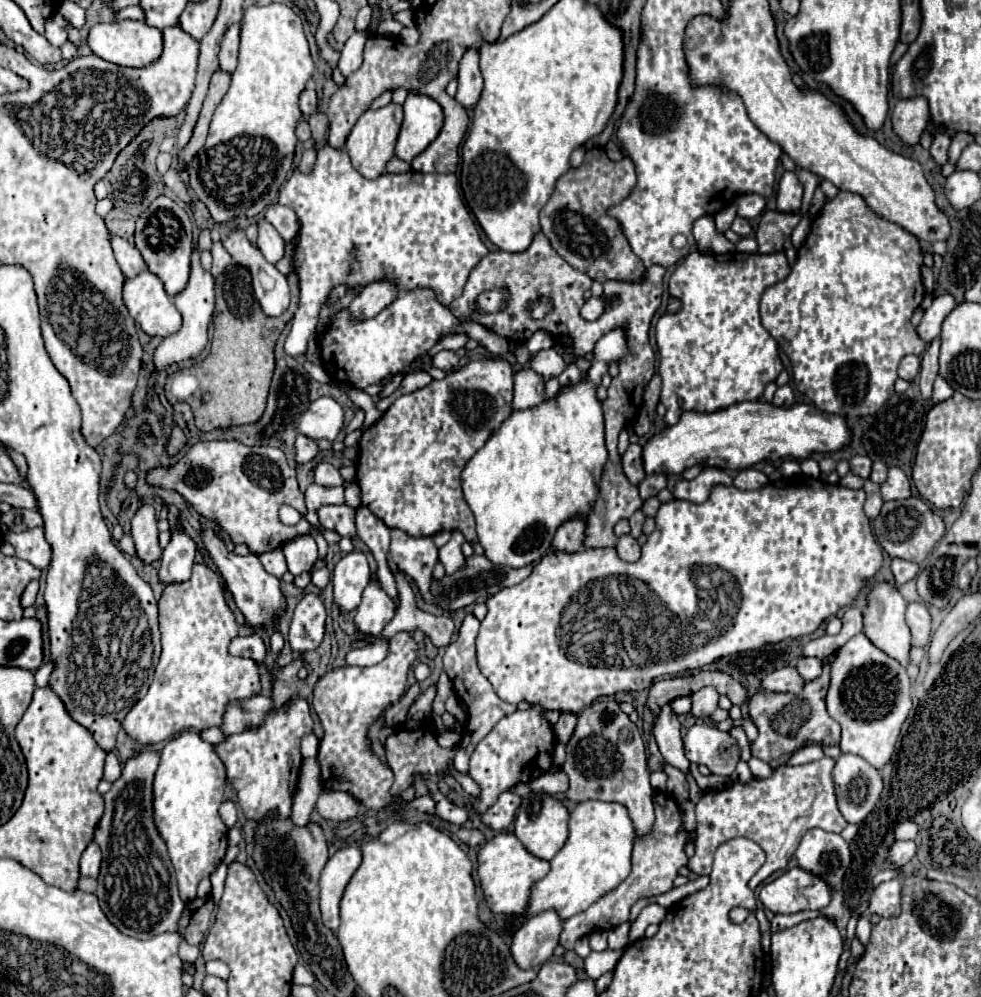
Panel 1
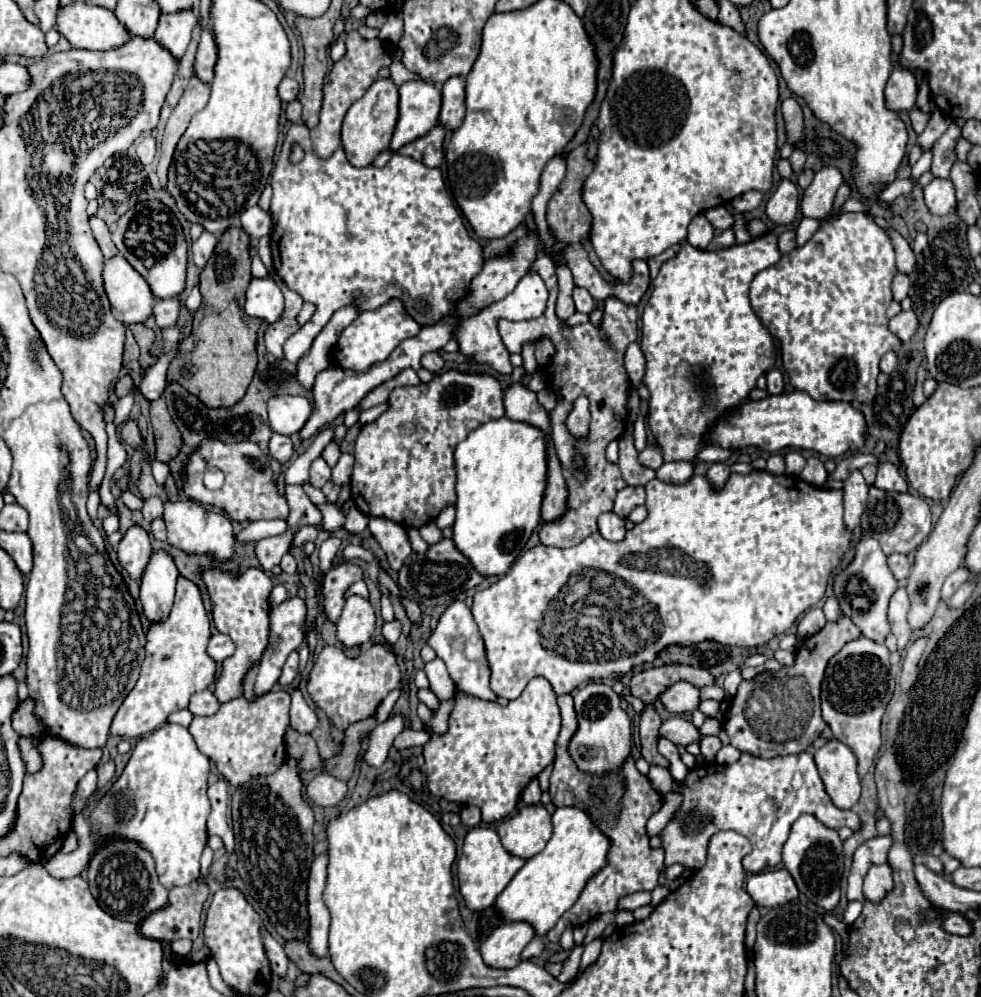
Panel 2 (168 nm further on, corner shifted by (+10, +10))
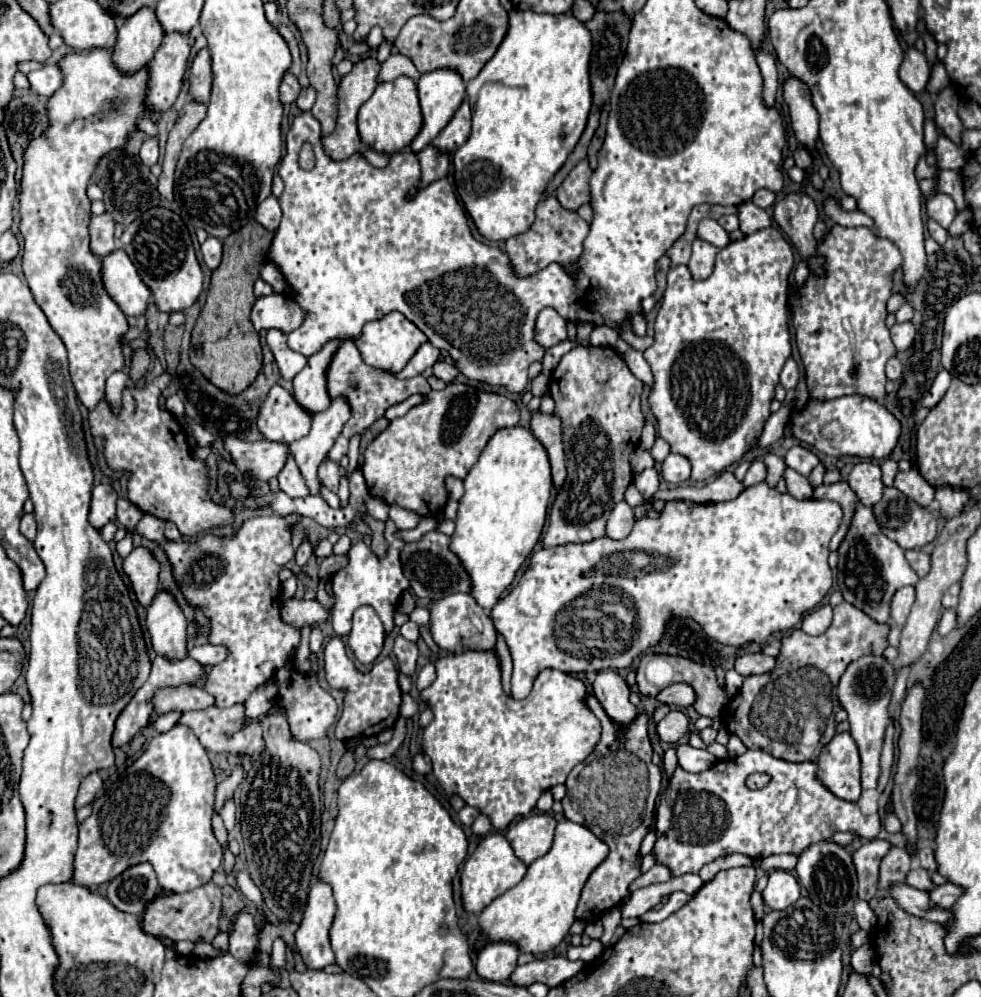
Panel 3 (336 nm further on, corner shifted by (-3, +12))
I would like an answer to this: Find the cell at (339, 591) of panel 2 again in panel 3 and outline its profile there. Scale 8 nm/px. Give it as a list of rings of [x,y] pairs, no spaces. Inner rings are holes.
[[[388,519],[386,521],[388,553],[386,553],[384,561],[376,559],[374,555],[370,559],[370,549],[364,545],[364,541],[358,541],[348,551],[348,559],[350,559],[348,567],[344,567],[342,571],[332,575],[332,587],[334,587],[334,593],[336,593],[336,603],[334,603],[334,609],[332,609],[332,625],[334,625],[334,631],[338,635],[348,635],[350,633],[352,613],[360,605],[372,605],[378,611],[378,615],[380,615],[380,619],[382,619],[382,623],[386,627],[386,633],[392,631],[392,627],[394,627],[392,613],[398,607],[398,599],[400,599],[402,591],[408,589],[408,579],[404,577],[402,563],[400,563],[400,553],[402,553],[406,543],[396,533],[398,533],[398,527],[394,525],[392,519]]]

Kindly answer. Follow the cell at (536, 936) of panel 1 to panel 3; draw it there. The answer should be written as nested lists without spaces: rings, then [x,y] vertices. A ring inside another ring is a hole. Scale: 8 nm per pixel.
[[[492,941],[488,943],[476,961],[476,971],[480,977],[486,977],[488,981],[508,981],[512,971],[518,965],[520,949],[518,945],[510,941]]]

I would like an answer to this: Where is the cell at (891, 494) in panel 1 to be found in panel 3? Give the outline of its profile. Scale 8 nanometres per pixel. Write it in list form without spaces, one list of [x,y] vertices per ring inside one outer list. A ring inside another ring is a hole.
[[[916,469],[898,471],[898,475],[894,479],[894,487],[900,489],[910,499],[914,499],[916,503],[920,503],[922,507],[928,507],[928,503],[934,501],[934,489],[928,487],[928,483],[924,483],[924,479],[920,479],[920,473]]]

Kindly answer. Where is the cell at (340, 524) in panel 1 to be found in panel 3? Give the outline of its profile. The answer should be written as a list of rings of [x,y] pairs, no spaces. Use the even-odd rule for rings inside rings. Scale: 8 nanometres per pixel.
[[[290,457],[286,467],[280,471],[278,475],[278,483],[280,483],[280,489],[288,495],[288,497],[306,497],[310,491],[304,483],[304,477],[300,473],[300,469],[296,467],[296,461]]]

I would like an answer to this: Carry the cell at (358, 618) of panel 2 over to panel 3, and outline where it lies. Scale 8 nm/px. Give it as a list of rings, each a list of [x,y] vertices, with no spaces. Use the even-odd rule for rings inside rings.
[[[362,605],[356,609],[348,645],[360,663],[372,663],[380,655],[384,647],[384,625],[374,607]]]

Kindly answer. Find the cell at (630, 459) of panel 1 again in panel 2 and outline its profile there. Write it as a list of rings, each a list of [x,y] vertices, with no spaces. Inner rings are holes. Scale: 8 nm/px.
[[[625,433],[623,437],[619,437],[619,469],[623,473],[623,481],[629,487],[643,487],[647,485],[651,479],[655,479],[655,471],[643,467],[637,461],[637,449],[633,445],[633,435]]]

